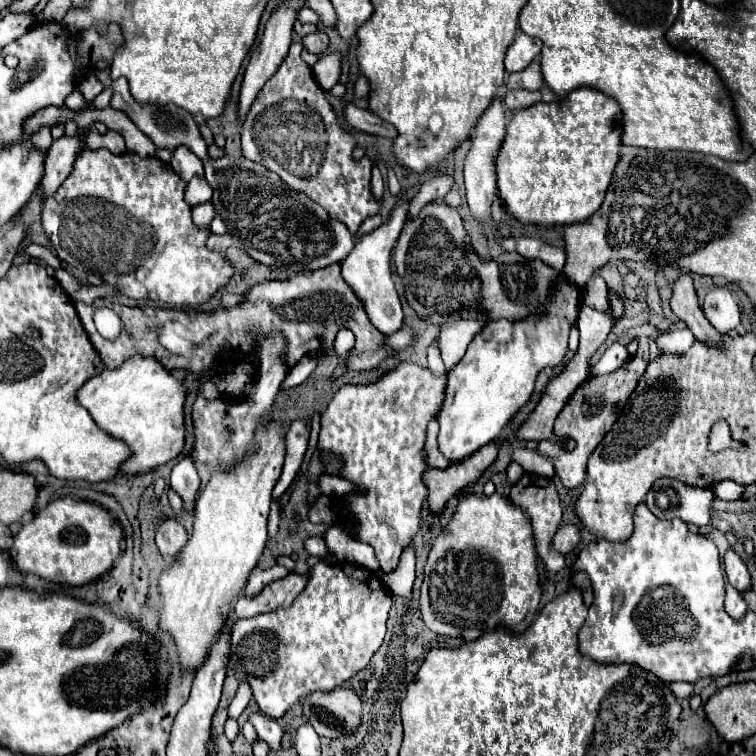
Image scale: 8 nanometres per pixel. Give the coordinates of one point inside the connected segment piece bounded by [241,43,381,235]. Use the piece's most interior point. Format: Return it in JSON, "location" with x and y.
{"location":[291,129]}

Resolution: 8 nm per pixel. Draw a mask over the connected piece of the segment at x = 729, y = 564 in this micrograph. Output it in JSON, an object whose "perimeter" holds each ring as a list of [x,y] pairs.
{"perimeter":[[[729,549],[723,555],[723,567],[725,567],[725,573],[727,573],[729,583],[737,591],[747,591],[751,587],[751,575],[747,571],[747,565],[745,565],[745,561],[735,551]]]}

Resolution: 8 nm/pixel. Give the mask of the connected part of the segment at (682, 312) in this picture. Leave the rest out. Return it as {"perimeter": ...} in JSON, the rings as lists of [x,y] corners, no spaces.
{"perimeter":[[[683,275],[675,283],[673,297],[671,297],[671,309],[681,321],[685,321],[685,325],[693,331],[695,339],[703,339],[705,343],[719,343],[719,347],[725,343],[727,335],[717,331],[705,317],[689,275]]]}

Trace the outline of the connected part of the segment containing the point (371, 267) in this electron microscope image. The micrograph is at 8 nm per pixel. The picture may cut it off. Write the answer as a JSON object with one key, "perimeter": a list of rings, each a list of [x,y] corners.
{"perimeter":[[[401,205],[401,207],[397,207],[397,211],[395,211],[395,215],[389,223],[383,223],[373,233],[365,235],[353,247],[353,251],[347,255],[347,259],[343,259],[343,263],[341,263],[343,279],[349,283],[353,293],[361,299],[361,303],[363,303],[367,315],[369,315],[369,321],[383,335],[397,333],[403,327],[403,319],[405,319],[403,309],[401,309],[401,299],[399,299],[399,295],[395,291],[395,285],[391,281],[391,265],[389,265],[391,249],[395,247],[395,243],[399,239],[399,233],[405,225],[405,219],[407,219],[407,205],[405,207]]]}

